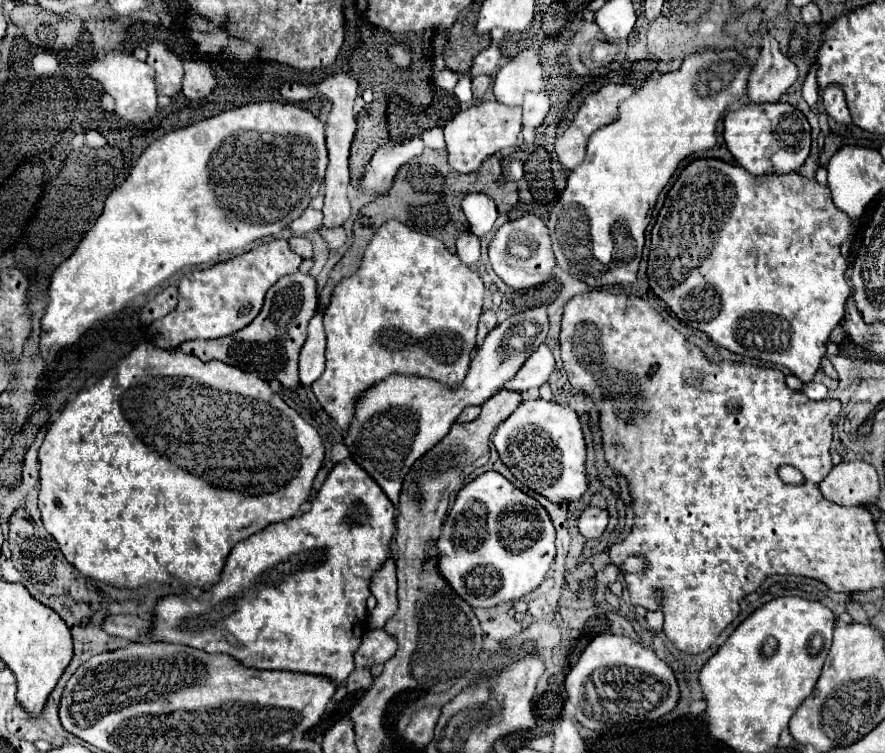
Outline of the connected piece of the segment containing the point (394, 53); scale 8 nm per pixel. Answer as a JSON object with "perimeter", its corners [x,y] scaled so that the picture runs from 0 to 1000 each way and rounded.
{"perimeter":[[[454,58],[440,61],[438,72],[441,77],[443,77],[443,82],[445,82],[450,90],[454,90],[454,93],[459,93],[459,90],[463,88],[463,82],[466,82],[462,64]]]}

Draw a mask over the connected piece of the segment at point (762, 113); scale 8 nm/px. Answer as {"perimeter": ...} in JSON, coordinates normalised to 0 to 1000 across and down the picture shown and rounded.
{"perimeter":[[[845,138],[818,157],[818,186],[829,212],[850,234],[902,228],[915,205],[915,165],[893,138]]]}

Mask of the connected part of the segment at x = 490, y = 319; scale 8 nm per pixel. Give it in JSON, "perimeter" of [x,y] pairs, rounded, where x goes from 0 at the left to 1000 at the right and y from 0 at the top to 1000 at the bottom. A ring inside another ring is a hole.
{"perimeter":[[[547,412],[547,417],[542,420],[542,430],[540,430],[540,462],[545,459],[547,449],[551,446],[551,441],[560,433],[560,414],[558,412]]]}

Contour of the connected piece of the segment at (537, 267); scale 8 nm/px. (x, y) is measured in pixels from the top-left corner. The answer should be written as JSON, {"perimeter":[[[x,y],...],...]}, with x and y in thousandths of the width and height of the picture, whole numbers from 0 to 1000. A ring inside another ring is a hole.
{"perimeter":[[[594,284],[585,292],[567,297],[551,324],[551,340],[554,340],[556,359],[579,385],[594,385],[594,382],[615,377],[624,369],[626,353],[618,353],[618,356],[615,353],[615,351],[626,351],[624,321],[621,321],[617,297],[603,284]],[[597,343],[601,343],[601,345],[597,345]]]}

